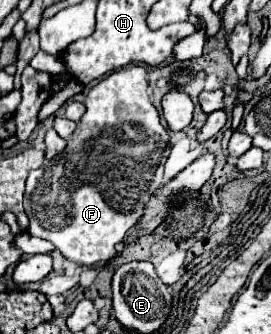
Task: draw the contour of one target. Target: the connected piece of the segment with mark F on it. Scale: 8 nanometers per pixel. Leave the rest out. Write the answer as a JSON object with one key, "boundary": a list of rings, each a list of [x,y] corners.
{"boundary":[[[138,65],[113,71],[108,77],[98,81],[86,95],[84,105],[86,113],[80,119],[74,137],[70,137],[66,151],[60,153],[60,157],[46,161],[46,165],[28,175],[24,209],[30,219],[30,235],[52,241],[68,261],[90,267],[100,261],[110,261],[116,255],[116,245],[144,213],[144,205],[154,193],[150,191],[148,169],[156,169],[158,163],[162,163],[158,159],[158,139],[146,137],[152,137],[148,129],[162,129],[162,123],[148,95],[146,69]]]}

